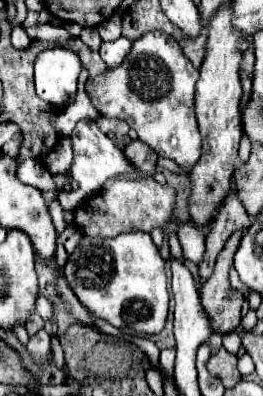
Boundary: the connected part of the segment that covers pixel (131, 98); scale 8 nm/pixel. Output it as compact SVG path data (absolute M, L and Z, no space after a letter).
M150 32L134 42L122 66L94 78L86 92L100 114L126 120L158 156L192 168L202 154L202 136L194 114L196 80L198 70L182 54L178 42L164 32Z

